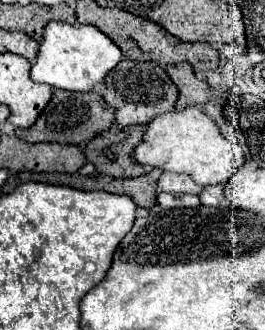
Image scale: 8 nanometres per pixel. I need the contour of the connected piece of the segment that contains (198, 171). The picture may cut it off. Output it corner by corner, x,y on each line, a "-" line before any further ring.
197,106
153,118
147,124
147,132
143,134
143,142
137,146
135,154
139,164
187,174
193,182
201,184
203,188
207,184
225,184
231,178
231,174
245,162
239,144
229,142
221,134
219,126

